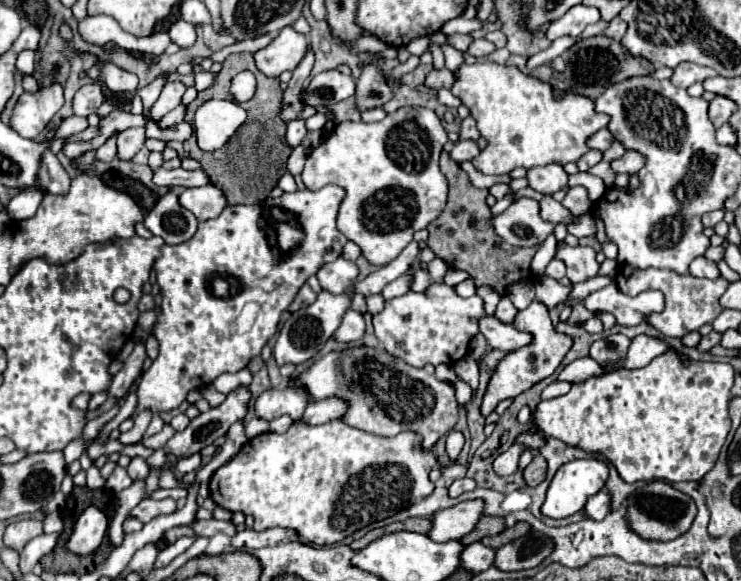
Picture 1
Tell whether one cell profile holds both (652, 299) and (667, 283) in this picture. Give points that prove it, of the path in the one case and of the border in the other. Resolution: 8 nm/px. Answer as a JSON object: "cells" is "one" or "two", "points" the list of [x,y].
{"cells":"two","points":[[615,283],[628,296],[634,297],[648,290],[658,290],[664,294],[666,298],[664,311],[660,314],[650,314],[645,319],[645,324]]}

